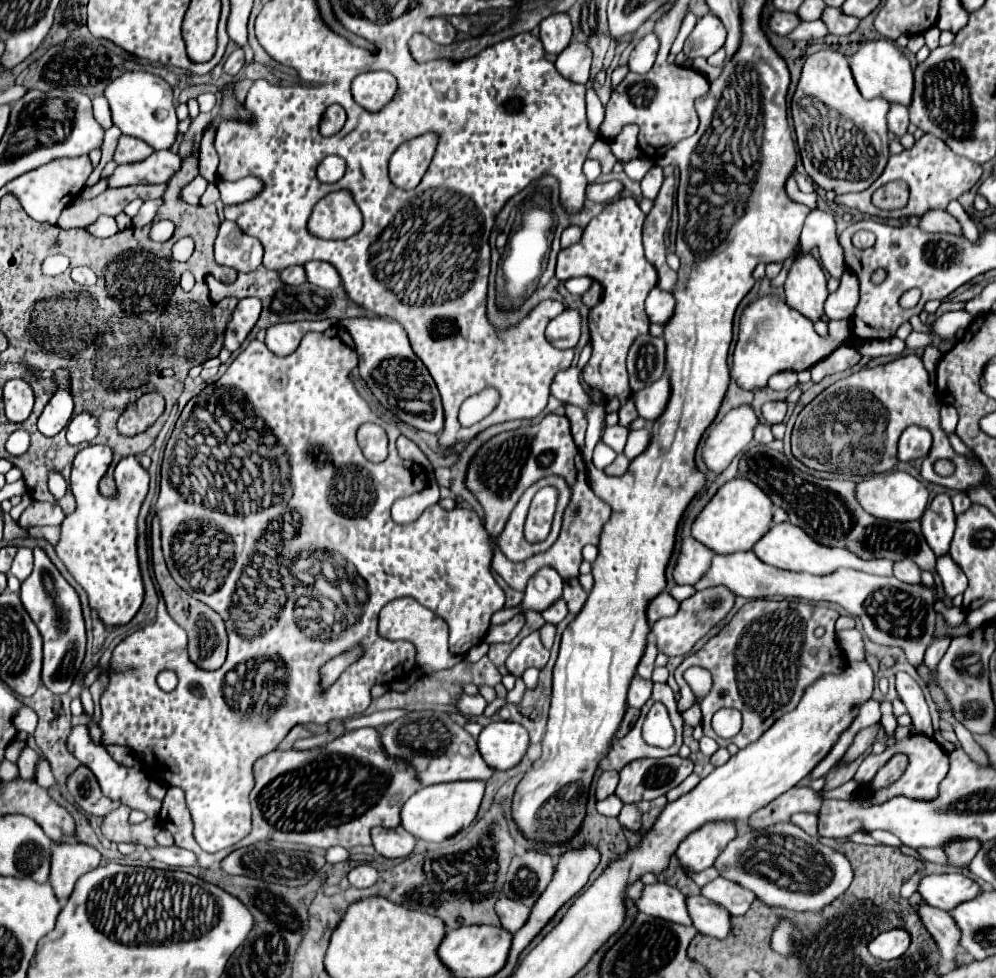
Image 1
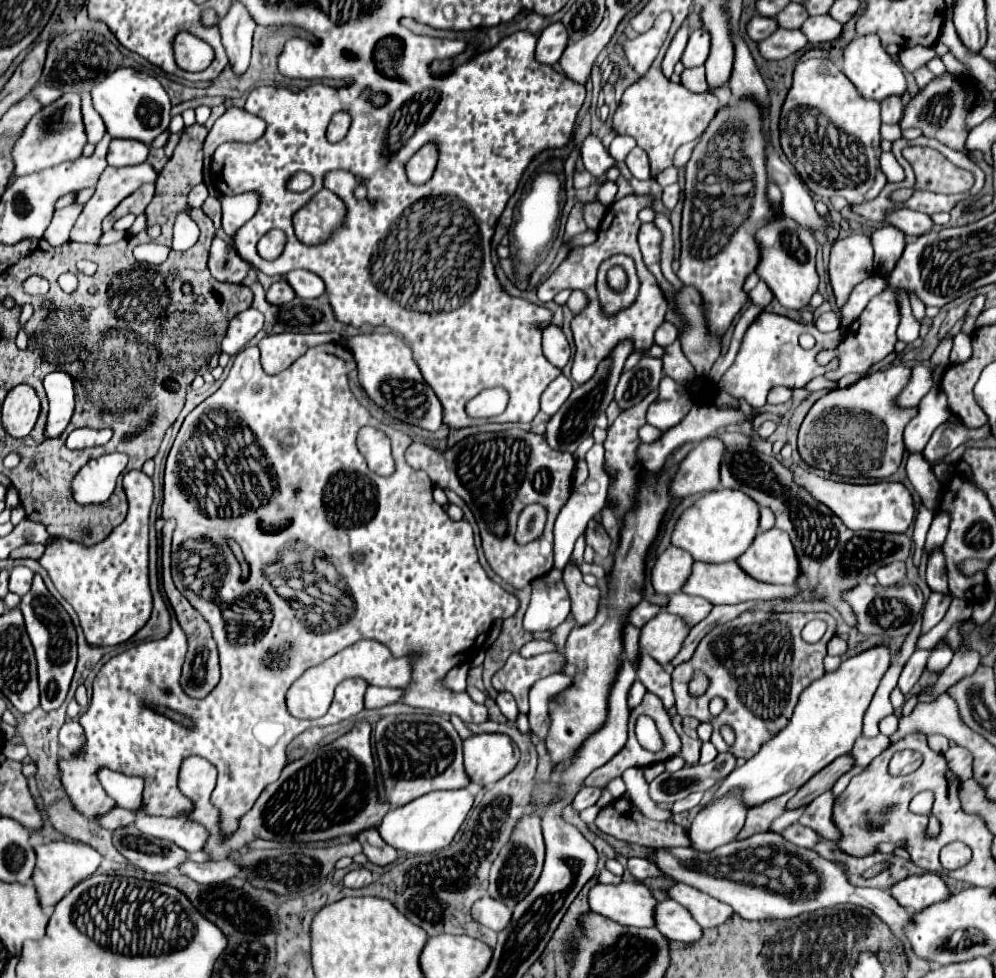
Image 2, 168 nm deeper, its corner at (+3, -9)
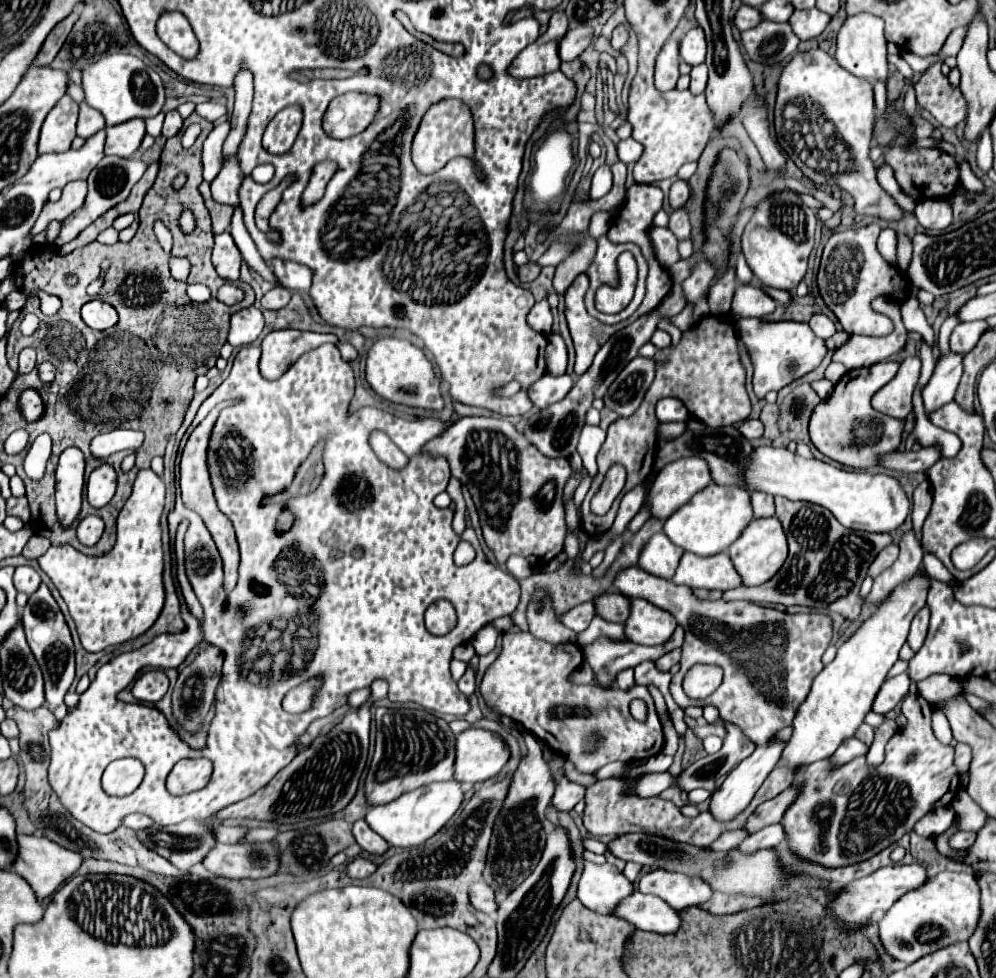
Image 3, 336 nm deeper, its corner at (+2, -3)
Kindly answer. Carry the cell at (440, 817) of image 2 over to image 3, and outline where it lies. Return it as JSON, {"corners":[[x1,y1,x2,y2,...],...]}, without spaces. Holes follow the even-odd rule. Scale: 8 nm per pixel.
{"corners":[[454,779,442,783,430,783,394,799,392,803,372,807,366,813,366,823,372,827,372,831,376,831,384,841,388,841,394,847,422,845,436,831,440,831,444,823,456,813,456,809,462,803,462,795,464,793,460,789,460,783]]}

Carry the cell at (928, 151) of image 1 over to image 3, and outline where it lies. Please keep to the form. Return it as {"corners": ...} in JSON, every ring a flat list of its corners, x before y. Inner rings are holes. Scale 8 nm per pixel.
{"corners":[[894,143,892,147,888,147,886,155,884,155,886,163,894,169,896,181,902,187,902,191,910,197,914,197,916,201,920,199,936,199,936,197,948,197,954,195,954,189,960,183,960,173,958,173,958,165,956,161,940,151,940,149,916,149,916,151,906,151,902,143]]}

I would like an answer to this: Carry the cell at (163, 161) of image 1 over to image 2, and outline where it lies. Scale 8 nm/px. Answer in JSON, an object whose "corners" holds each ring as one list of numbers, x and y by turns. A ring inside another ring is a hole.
{"corners":[[141,163,141,165,133,165,133,167,107,167,95,187,95,195,85,203,83,213,79,215,75,227,71,229,71,241,77,243,99,243,99,239,103,237,101,231,101,221,127,197,131,195,135,189,139,189,145,183,155,183,157,181,157,171,153,169,151,163]]}

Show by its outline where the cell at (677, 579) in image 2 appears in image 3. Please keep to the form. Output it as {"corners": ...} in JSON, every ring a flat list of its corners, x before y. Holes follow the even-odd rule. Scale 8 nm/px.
{"corners":[[654,533,644,545,638,565,656,577,672,579,682,553,682,547,674,545,664,533]]}

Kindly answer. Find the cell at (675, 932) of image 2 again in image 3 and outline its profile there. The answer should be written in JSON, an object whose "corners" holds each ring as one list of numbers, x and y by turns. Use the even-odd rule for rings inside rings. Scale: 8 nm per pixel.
{"corners":[[634,891,616,911,614,917,620,917,632,923,636,929,652,933,676,933,680,929,680,915,666,901]]}

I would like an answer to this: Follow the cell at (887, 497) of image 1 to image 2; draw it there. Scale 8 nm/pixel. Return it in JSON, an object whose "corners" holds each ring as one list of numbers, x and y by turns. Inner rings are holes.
{"corners":[[791,465,795,471,795,479,801,487,811,491,811,495,825,503,849,529,869,529,869,531,883,531,883,533,905,533,915,519,915,501,909,489,899,481,879,481,869,485,849,485,831,479,817,477,801,467]]}

